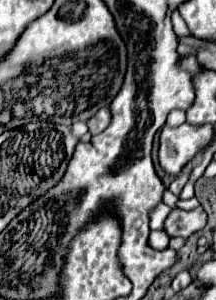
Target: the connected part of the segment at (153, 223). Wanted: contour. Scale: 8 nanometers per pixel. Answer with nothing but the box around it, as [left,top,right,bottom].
[149,202,171,230]

